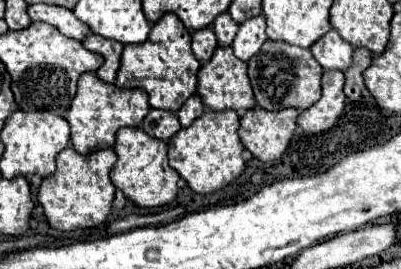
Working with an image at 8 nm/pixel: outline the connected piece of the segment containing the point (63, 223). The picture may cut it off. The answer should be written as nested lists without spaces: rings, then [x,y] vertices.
[[[72,147],[62,149],[62,153],[56,155],[56,171],[44,177],[38,189],[38,201],[44,207],[48,223],[58,231],[88,229],[104,223],[112,209],[116,189],[110,181],[110,169],[114,163],[116,153],[112,147],[94,151],[90,155],[76,153]]]

